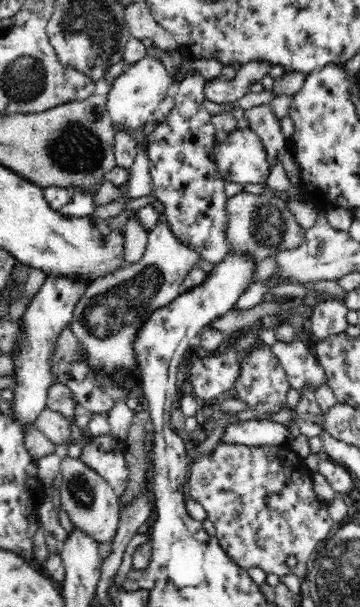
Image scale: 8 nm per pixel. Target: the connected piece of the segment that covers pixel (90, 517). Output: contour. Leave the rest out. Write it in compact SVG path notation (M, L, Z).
M65 457L60 461L60 471L60 504L74 526L98 543L113 540L120 521L120 496L116 495L113 487L81 457Z

